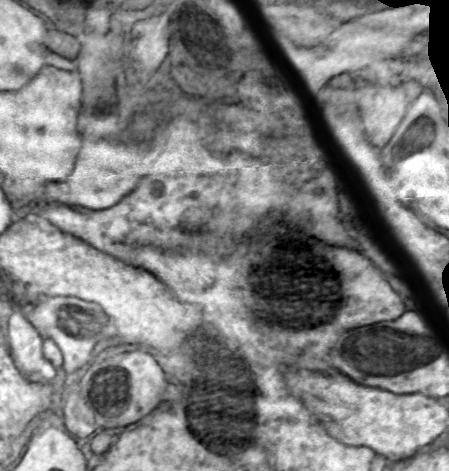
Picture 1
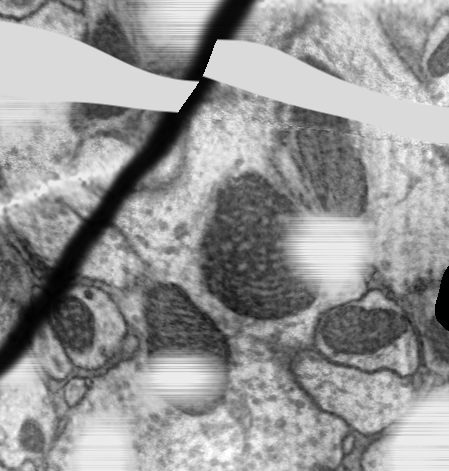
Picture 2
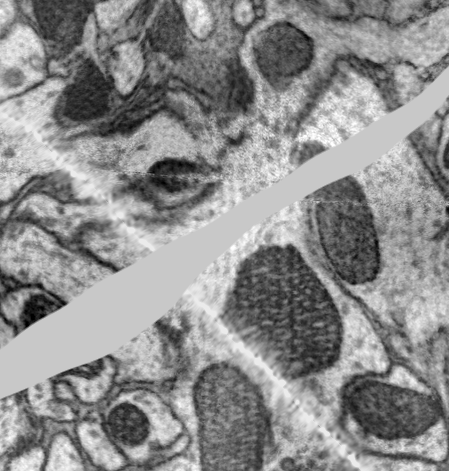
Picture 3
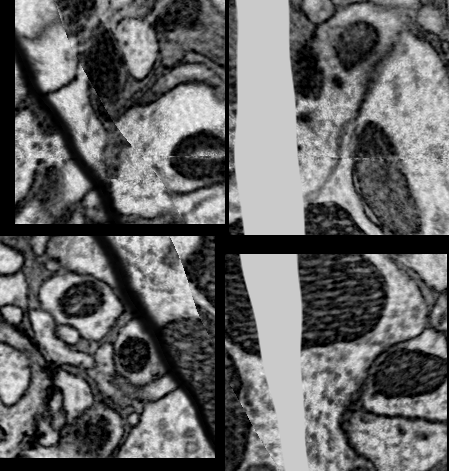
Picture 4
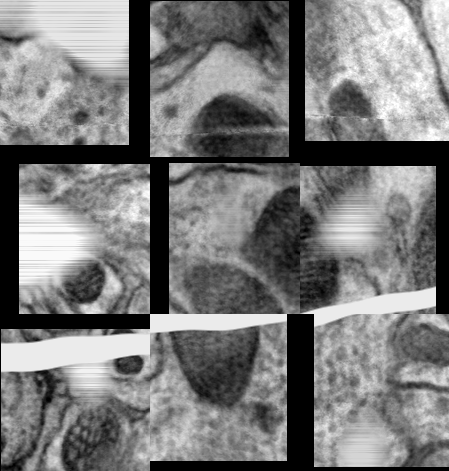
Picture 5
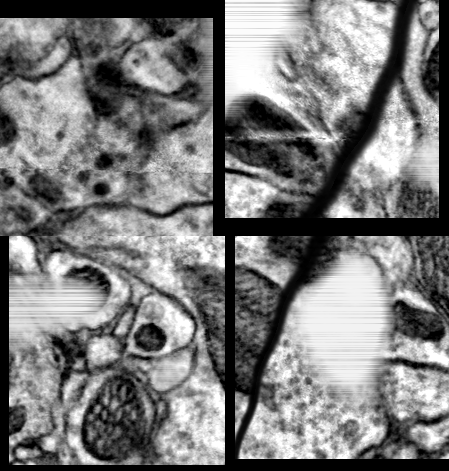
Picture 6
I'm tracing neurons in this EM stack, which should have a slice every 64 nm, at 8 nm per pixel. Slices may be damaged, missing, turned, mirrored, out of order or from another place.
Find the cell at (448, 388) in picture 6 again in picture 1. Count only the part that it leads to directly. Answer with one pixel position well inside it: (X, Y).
(394, 424)

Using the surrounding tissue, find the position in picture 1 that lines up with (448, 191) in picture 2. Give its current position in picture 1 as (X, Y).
(417, 243)

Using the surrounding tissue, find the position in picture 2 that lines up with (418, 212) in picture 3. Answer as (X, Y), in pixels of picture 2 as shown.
(404, 151)

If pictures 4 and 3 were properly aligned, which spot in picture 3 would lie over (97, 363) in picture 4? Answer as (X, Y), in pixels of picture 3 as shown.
(86, 421)

